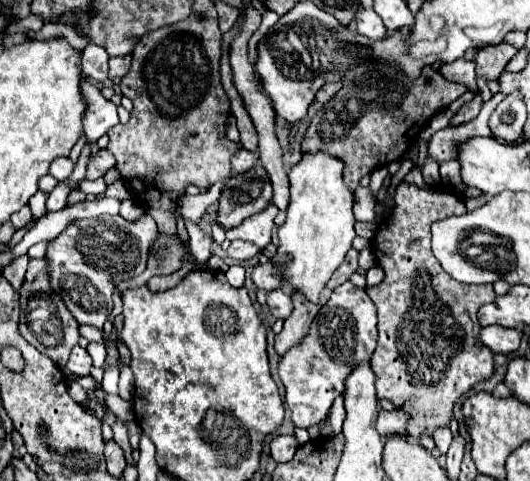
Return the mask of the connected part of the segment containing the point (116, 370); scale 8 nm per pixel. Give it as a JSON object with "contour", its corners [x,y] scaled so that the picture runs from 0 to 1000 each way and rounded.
{"contour":[[[215,759],[196,775],[196,813],[200,817],[223,821],[223,780],[226,780],[226,759]]]}

